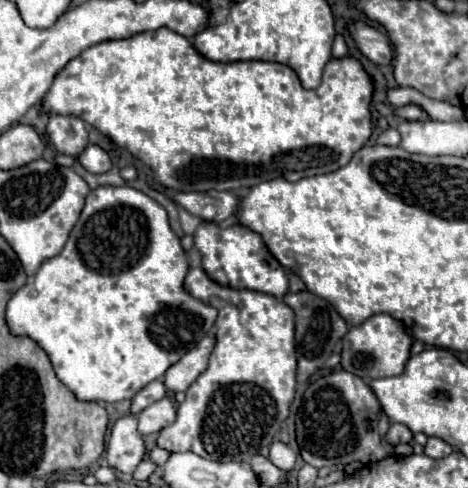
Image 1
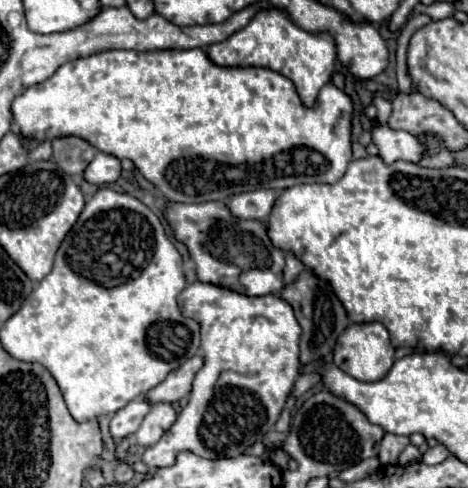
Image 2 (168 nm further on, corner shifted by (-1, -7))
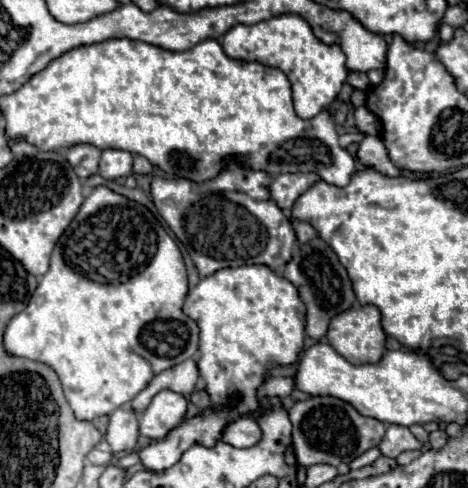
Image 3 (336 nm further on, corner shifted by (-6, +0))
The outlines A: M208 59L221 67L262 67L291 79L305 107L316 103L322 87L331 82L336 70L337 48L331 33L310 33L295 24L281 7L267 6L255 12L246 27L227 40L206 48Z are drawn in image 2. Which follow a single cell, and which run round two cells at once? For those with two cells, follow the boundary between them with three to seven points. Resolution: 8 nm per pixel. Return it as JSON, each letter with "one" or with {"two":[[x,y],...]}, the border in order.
{"A":"one"}

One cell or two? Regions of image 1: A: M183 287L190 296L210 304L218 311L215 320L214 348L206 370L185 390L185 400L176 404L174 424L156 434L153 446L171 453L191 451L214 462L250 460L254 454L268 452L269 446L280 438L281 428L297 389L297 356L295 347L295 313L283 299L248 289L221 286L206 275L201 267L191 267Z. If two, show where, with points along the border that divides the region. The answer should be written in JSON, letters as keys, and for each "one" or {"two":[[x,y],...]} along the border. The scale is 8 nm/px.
{"A":"one"}

